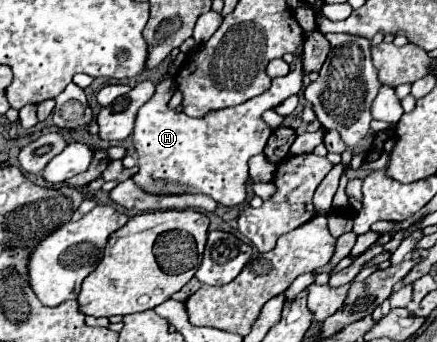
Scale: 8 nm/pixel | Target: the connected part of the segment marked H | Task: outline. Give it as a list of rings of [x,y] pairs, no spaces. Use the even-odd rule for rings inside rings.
[[[291,70],[287,76],[275,78],[265,96],[257,96],[235,108],[225,108],[223,112],[211,112],[203,120],[168,107],[175,87],[172,79],[157,82],[153,98],[137,112],[133,144],[139,154],[139,172],[133,180],[151,194],[203,192],[225,206],[245,202],[249,180],[247,160],[263,152],[271,134],[271,128],[261,122],[261,114],[301,90],[301,70]]]

